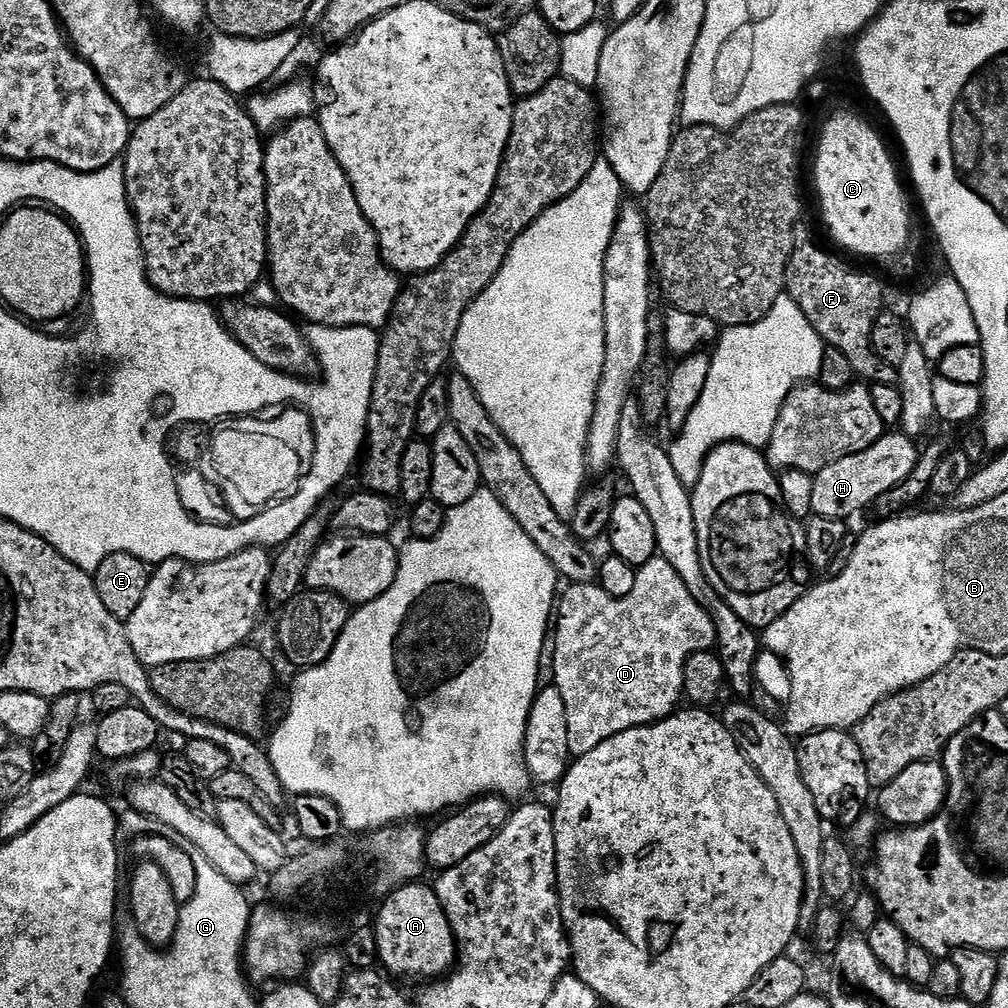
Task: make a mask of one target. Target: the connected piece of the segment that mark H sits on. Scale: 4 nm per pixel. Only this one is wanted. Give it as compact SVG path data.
M892 430L881 436L874 446L862 450L858 454L850 454L846 458L838 458L838 462L830 462L814 476L813 513L826 518L847 521L848 516L856 516L863 508L871 509L876 499L898 486L900 478L900 437L903 431Z

